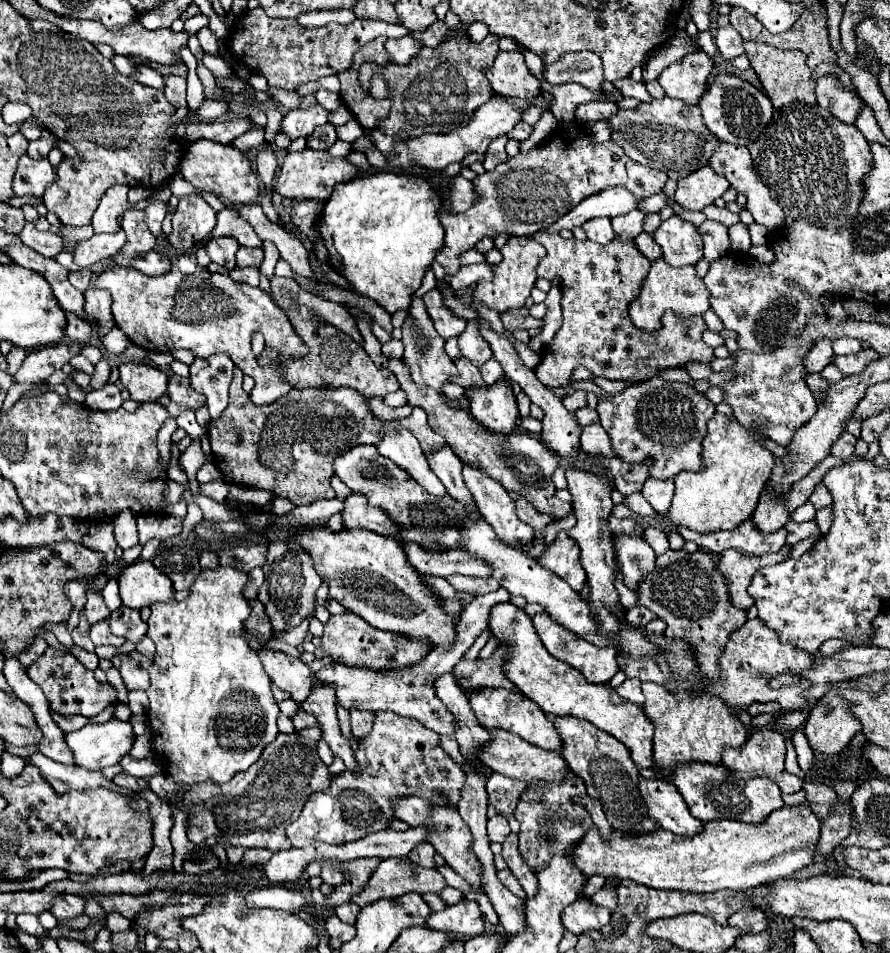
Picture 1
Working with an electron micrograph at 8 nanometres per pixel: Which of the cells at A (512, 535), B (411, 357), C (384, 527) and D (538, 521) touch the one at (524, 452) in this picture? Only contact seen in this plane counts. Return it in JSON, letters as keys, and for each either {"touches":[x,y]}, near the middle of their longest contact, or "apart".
{"A":{"touches":[488,474]},"B":{"touches":[415,380]},"C":"apart","D":{"touches":[537,509]}}

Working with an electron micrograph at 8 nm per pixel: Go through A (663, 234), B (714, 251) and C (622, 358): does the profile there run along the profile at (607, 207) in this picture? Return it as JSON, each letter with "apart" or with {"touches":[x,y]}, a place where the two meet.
{"A":"apart","B":"apart","C":{"touches":[551,233]}}

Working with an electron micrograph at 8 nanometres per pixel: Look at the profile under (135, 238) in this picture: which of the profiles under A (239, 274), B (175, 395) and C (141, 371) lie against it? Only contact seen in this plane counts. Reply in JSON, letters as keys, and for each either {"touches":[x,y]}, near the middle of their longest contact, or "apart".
{"A":"apart","B":"apart","C":"apart"}

